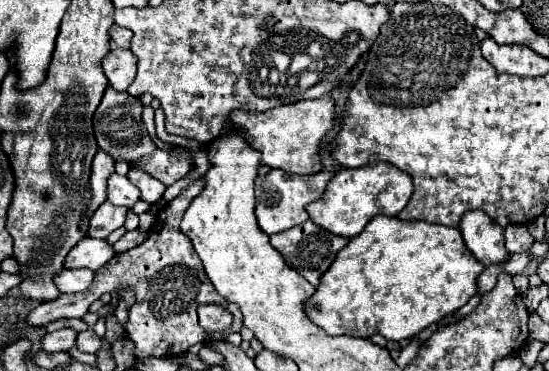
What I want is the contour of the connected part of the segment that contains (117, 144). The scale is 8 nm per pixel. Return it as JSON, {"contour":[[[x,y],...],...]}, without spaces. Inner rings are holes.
{"contour":[[[113,87],[105,89],[101,105],[93,115],[93,129],[95,129],[95,139],[99,143],[99,149],[109,151],[109,155],[113,155],[115,161],[139,159],[141,155],[149,155],[149,151],[153,151],[155,147],[141,119],[141,101],[129,95],[127,91],[117,91]]]}

